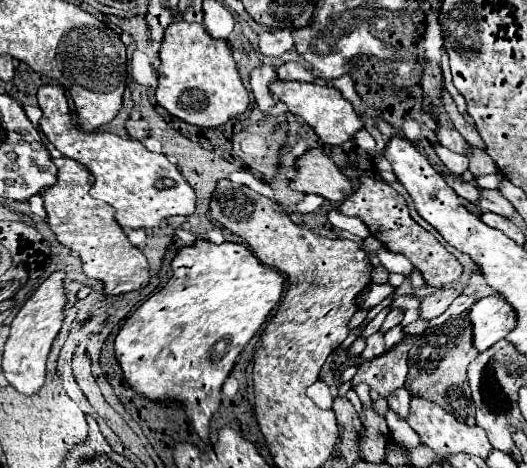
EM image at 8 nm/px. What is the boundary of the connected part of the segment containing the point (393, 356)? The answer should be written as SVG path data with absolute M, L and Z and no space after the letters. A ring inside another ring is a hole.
M407 342L397 344L385 354L361 362L357 374L351 380L351 388L357 388L361 382L369 384L371 390L377 390L379 398L391 396L397 388L403 386L407 376Z

